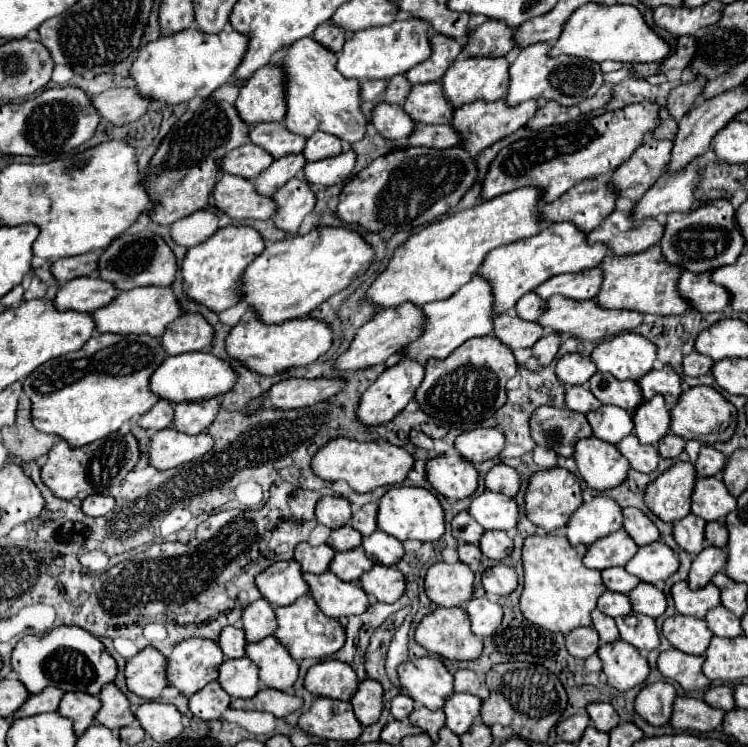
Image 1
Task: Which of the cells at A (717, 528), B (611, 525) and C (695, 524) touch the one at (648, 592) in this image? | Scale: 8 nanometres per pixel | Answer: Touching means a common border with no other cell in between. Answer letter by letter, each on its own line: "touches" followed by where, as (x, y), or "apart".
A: apart
B: apart
C: apart

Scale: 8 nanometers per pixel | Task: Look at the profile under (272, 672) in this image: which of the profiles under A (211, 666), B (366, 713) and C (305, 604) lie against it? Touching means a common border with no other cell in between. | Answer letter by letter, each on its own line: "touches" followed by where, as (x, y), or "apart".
A: apart
B: apart
C: touches (286, 648)

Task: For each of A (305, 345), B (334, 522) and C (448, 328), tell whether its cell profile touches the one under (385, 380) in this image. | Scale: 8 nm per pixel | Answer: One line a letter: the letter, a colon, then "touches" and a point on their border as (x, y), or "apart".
A: apart
B: apart
C: touches (414, 360)

